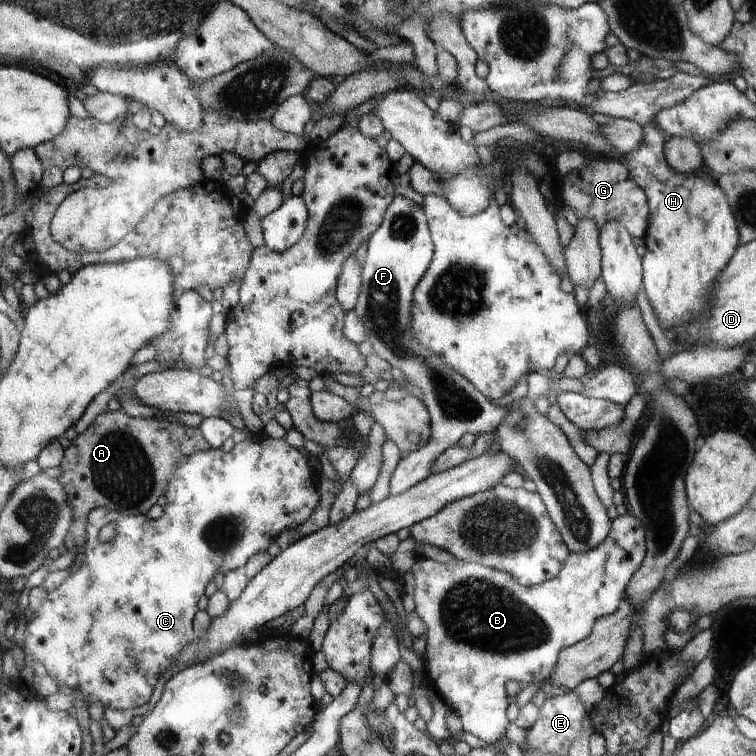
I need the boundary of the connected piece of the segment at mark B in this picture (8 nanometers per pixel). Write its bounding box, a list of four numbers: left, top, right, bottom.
[409,513,647,745]

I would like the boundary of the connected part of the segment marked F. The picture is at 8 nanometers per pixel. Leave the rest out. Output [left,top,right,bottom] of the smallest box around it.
[353,196,512,496]

